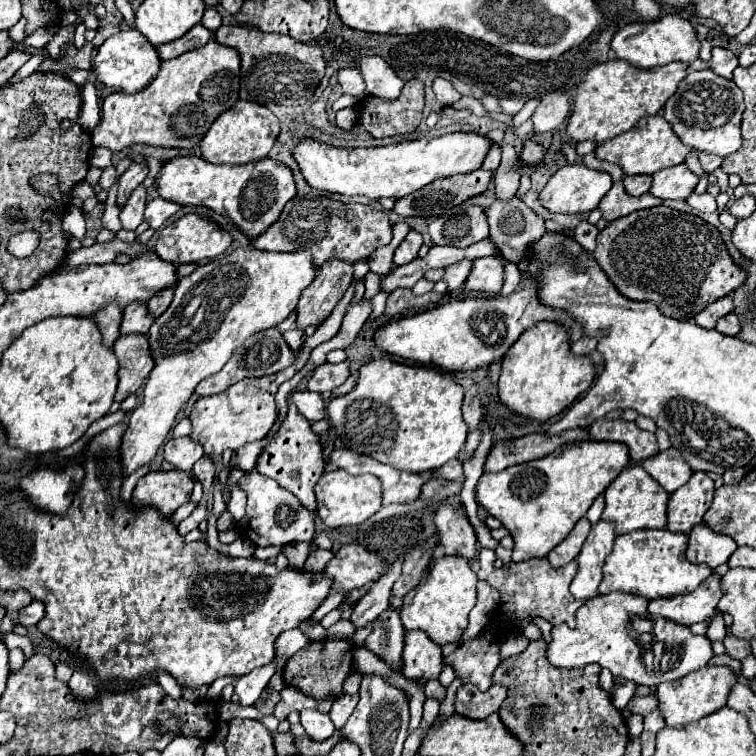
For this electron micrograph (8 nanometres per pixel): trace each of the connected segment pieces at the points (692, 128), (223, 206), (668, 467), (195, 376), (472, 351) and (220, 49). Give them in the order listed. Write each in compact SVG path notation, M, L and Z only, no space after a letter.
M712 69L690 71L688 77L680 83L678 91L666 101L664 119L672 125L676 137L692 149L714 153L718 149L720 157L734 153L742 145L740 123L744 113L744 93L742 89L728 79L722 79Z
M176 157L164 163L156 177L156 187L160 197L168 201L178 205L202 205L222 217L230 217L248 239L256 239L274 225L284 205L296 195L292 171L270 157L246 165L214 165L202 157Z
M674 447L650 457L650 461L644 461L642 467L668 493L674 493L678 487L686 485L694 473L690 469L688 461L682 457L682 453L678 453L678 449L674 449Z
M248 245L196 267L188 277L178 281L174 301L148 333L156 367L146 379L144 403L132 411L122 439L124 475L156 457L174 425L174 417L192 397L196 385L204 377L218 373L246 337L282 323L296 309L302 289L314 277L316 265L308 251L270 253Z
M532 281L506 297L496 295L488 299L452 299L436 305L430 311L418 311L414 315L390 321L388 325L376 329L374 343L378 349L390 355L420 365L432 365L444 371L472 371L476 367L500 361L510 345L520 337L520 333L538 321L556 321L566 325L572 343L584 335L584 325L578 323L572 315L540 303L538 285Z
M214 37L198 49L176 59L162 61L154 81L136 95L112 93L102 103L102 121L92 131L92 143L122 151L136 143L160 147L198 147L210 125L238 101L240 55L236 49L220 45Z

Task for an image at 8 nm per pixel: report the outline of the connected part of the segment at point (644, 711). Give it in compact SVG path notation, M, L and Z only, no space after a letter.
M649 695L643 698L632 698L628 705L632 708L633 714L646 716L658 707L658 699L656 695Z

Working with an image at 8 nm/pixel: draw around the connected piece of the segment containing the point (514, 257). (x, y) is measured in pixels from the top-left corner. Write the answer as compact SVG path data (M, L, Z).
M510 199L510 201L494 201L486 211L486 219L490 225L490 237L494 239L494 243L498 245L500 253L504 259L508 259L514 265L520 265L526 261L528 251L532 247L532 243L540 241L546 233L544 227L544 219L538 217L532 209L528 209L520 199Z

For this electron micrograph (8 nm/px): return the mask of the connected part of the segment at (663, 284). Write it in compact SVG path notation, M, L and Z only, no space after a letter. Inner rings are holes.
M664 205L612 221L598 233L594 257L620 295L650 301L662 309L662 315L678 321L692 321L706 305L736 291L748 275L734 263L714 225Z

